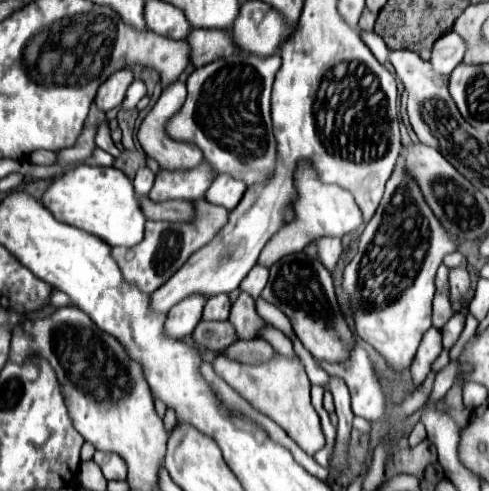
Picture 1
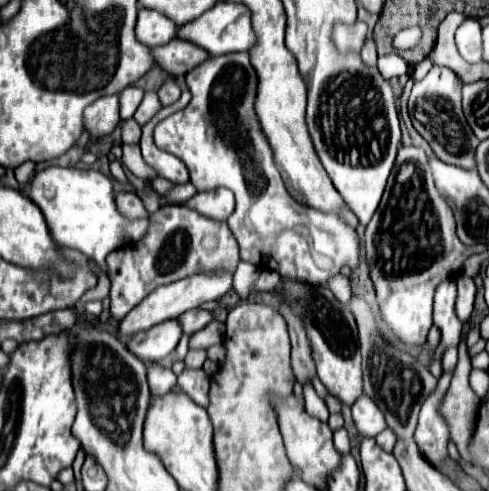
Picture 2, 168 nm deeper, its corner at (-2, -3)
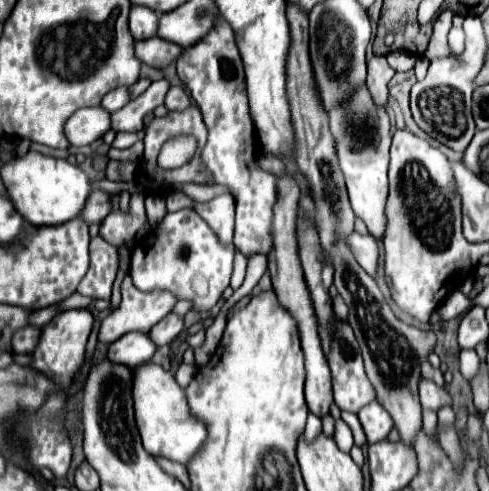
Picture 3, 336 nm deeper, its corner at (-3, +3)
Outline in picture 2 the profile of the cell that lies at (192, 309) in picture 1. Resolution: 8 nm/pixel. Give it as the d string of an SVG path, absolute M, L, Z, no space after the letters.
M178 320L162 322L146 332L138 332L126 346L140 360L162 360L166 358L180 342L182 328Z

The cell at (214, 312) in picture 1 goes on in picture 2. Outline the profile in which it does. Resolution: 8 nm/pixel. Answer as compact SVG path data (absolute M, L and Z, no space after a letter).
M194 308L194 310L184 312L178 320L182 322L182 330L186 334L194 334L194 332L202 330L204 326L208 326L214 320L214 316L212 316L212 312L204 310L204 308Z

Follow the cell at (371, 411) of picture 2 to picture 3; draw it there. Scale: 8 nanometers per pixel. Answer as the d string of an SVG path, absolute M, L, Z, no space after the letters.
M371 402L367 404L361 412L359 412L359 420L363 424L363 430L367 434L369 444L371 442L381 442L389 436L391 428L393 428L393 420L391 416L387 416L387 410L379 404L379 402Z

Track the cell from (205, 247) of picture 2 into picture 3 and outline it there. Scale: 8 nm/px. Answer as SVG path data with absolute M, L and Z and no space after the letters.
M177 210L163 218L159 230L137 242L131 252L129 276L143 292L167 290L175 294L177 300L189 300L191 310L205 312L219 302L223 290L229 286L233 256L235 246L221 244L215 232L207 226L207 222L201 220L195 210Z

